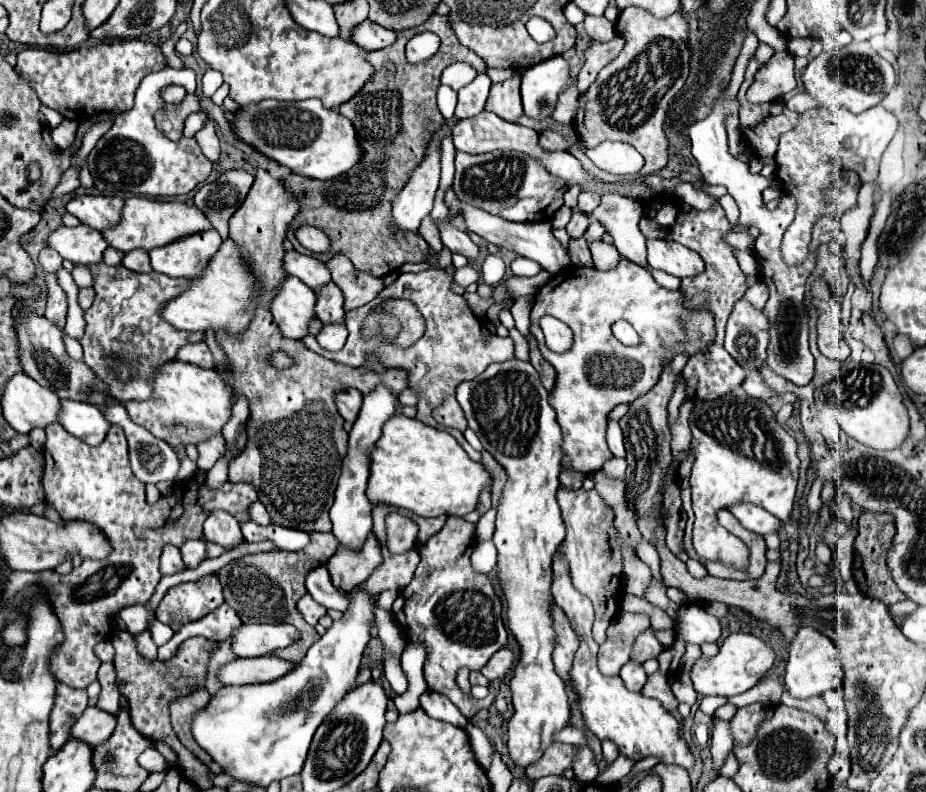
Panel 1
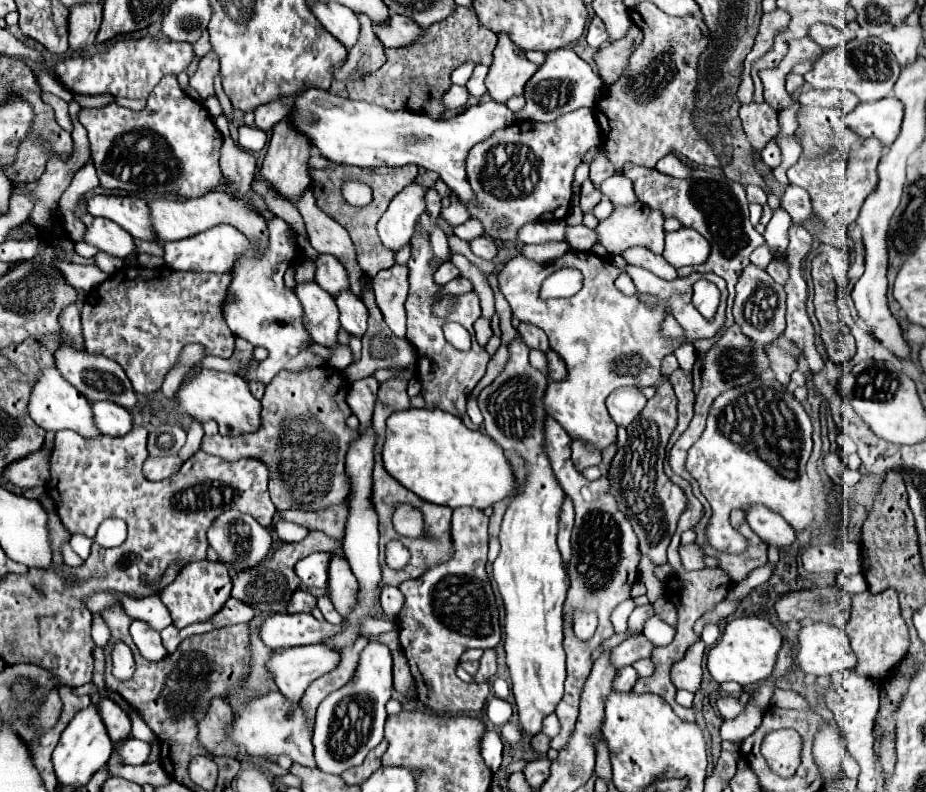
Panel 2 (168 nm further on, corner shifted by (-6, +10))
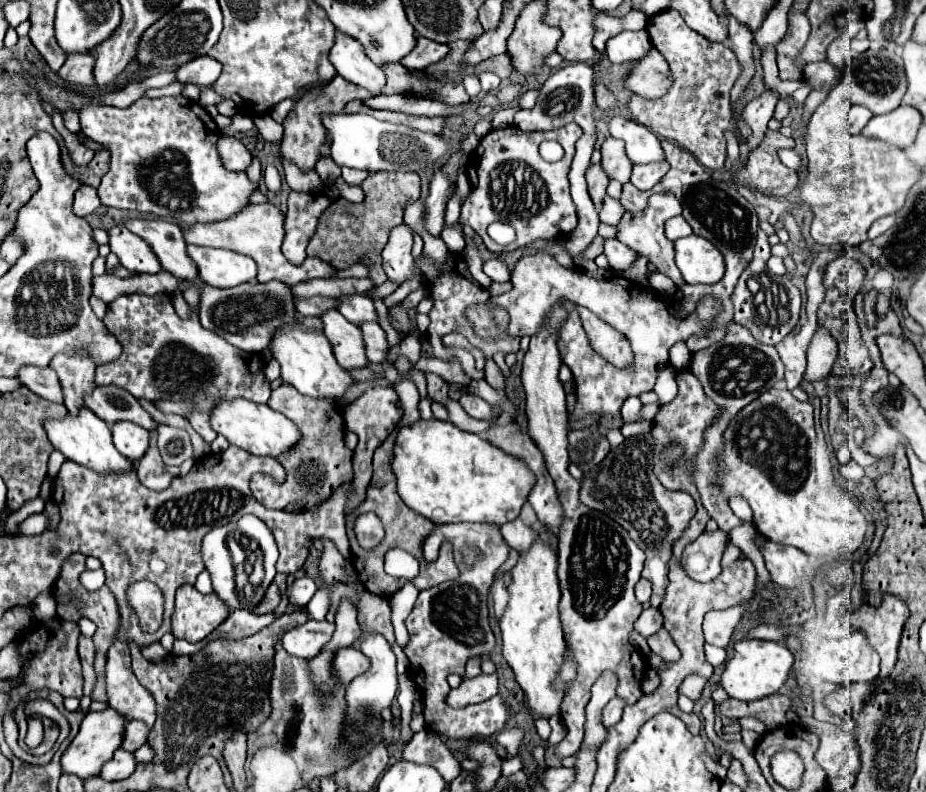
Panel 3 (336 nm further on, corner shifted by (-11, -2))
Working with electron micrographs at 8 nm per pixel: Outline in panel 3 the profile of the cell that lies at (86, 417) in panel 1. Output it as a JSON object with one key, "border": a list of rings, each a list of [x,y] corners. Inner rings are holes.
{"border":[[[116,422],[110,426],[114,436],[116,450],[126,456],[130,462],[138,462],[148,446],[150,446],[150,432],[132,424],[132,422]]]}

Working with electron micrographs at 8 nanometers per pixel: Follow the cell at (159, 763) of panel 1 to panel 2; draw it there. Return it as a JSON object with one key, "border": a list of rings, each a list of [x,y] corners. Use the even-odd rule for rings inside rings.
{"border":[[[131,738],[127,740],[127,746],[123,746],[123,760],[127,760],[129,764],[145,764],[149,760],[151,754],[151,744]]]}

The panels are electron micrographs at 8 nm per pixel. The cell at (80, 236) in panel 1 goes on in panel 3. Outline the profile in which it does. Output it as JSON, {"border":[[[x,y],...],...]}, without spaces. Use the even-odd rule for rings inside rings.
{"border":[[[124,224],[110,228],[110,250],[120,258],[120,264],[136,274],[156,274],[162,270],[158,256],[152,252],[146,240],[130,232]]]}

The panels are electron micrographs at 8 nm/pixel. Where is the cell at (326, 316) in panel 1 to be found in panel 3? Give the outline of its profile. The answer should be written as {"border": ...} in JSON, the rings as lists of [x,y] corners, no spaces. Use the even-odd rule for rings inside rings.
{"border":[[[370,322],[360,326],[362,334],[364,334],[364,342],[366,342],[366,354],[370,358],[370,362],[374,364],[382,364],[386,360],[386,352],[388,352],[388,340],[386,340],[386,332],[380,328],[380,324]]]}

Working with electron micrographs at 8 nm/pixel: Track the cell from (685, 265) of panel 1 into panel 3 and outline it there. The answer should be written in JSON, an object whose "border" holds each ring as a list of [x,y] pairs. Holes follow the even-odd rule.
{"border":[[[686,236],[674,242],[676,266],[688,284],[716,284],[724,276],[724,256],[702,236]]]}

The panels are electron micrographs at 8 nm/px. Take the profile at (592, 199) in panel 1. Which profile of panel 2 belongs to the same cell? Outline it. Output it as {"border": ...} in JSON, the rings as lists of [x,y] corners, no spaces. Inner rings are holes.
{"border":[[[601,146],[601,148],[597,150],[595,160],[591,162],[591,182],[595,184],[595,188],[599,188],[601,182],[607,180],[607,178],[613,176],[613,174],[615,174],[615,170],[613,170],[611,162],[603,156],[603,146]]]}

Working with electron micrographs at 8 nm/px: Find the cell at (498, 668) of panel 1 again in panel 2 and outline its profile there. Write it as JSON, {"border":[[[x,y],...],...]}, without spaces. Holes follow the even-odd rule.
{"border":[[[493,648],[485,650],[479,662],[481,662],[481,668],[479,668],[479,674],[475,676],[477,684],[495,676],[495,672],[497,672],[497,654],[495,654],[495,650]]]}

